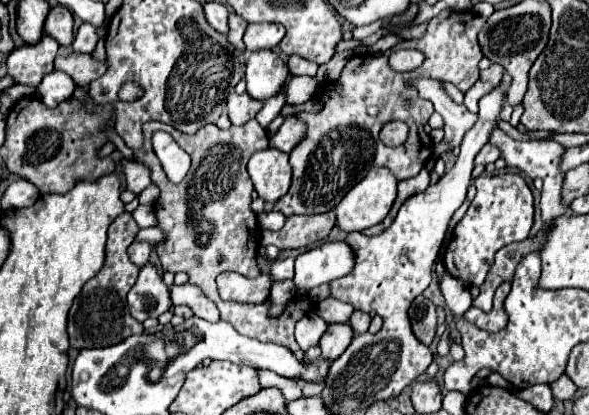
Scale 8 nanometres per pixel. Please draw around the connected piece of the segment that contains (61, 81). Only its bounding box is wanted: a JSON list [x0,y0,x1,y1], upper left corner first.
[37,71,75,107]

